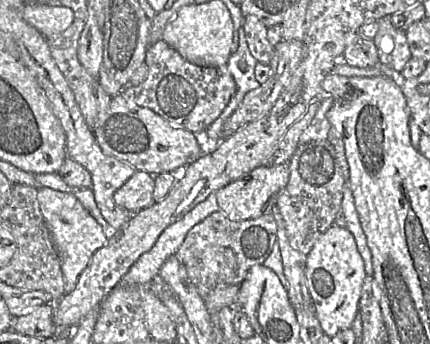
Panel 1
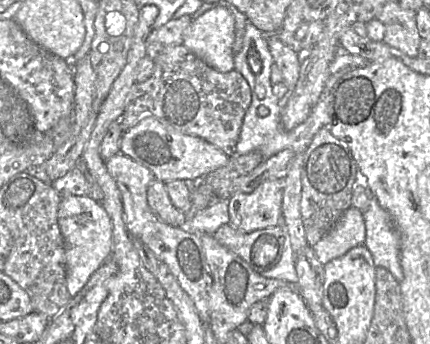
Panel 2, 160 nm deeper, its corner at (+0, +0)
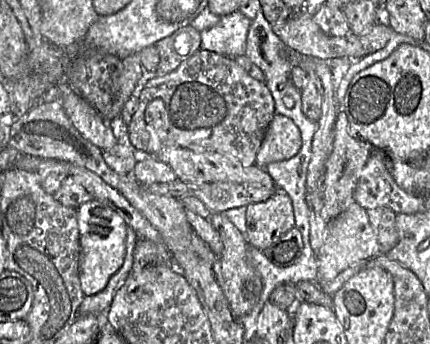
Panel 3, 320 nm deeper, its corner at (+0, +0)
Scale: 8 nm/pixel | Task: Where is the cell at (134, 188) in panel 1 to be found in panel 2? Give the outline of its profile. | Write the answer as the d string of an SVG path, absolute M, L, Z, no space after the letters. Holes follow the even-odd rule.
M154 180L149 185L147 203L161 221L172 226L187 227L189 219L186 213L178 210L171 202L165 182Z

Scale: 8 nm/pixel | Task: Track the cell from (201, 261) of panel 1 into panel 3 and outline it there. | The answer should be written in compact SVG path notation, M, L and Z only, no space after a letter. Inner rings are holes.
M294 227L278 237L262 252L275 265L288 267L297 263L303 248L304 242L301 232Z

